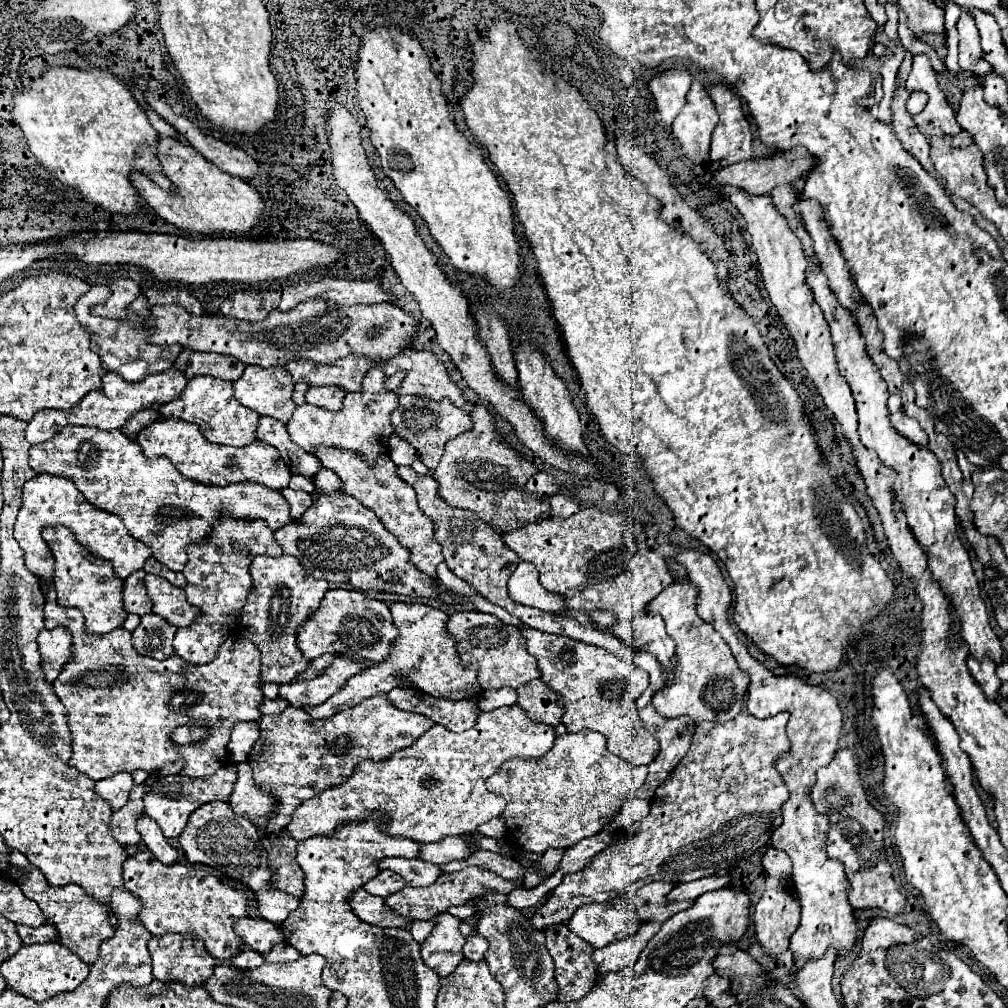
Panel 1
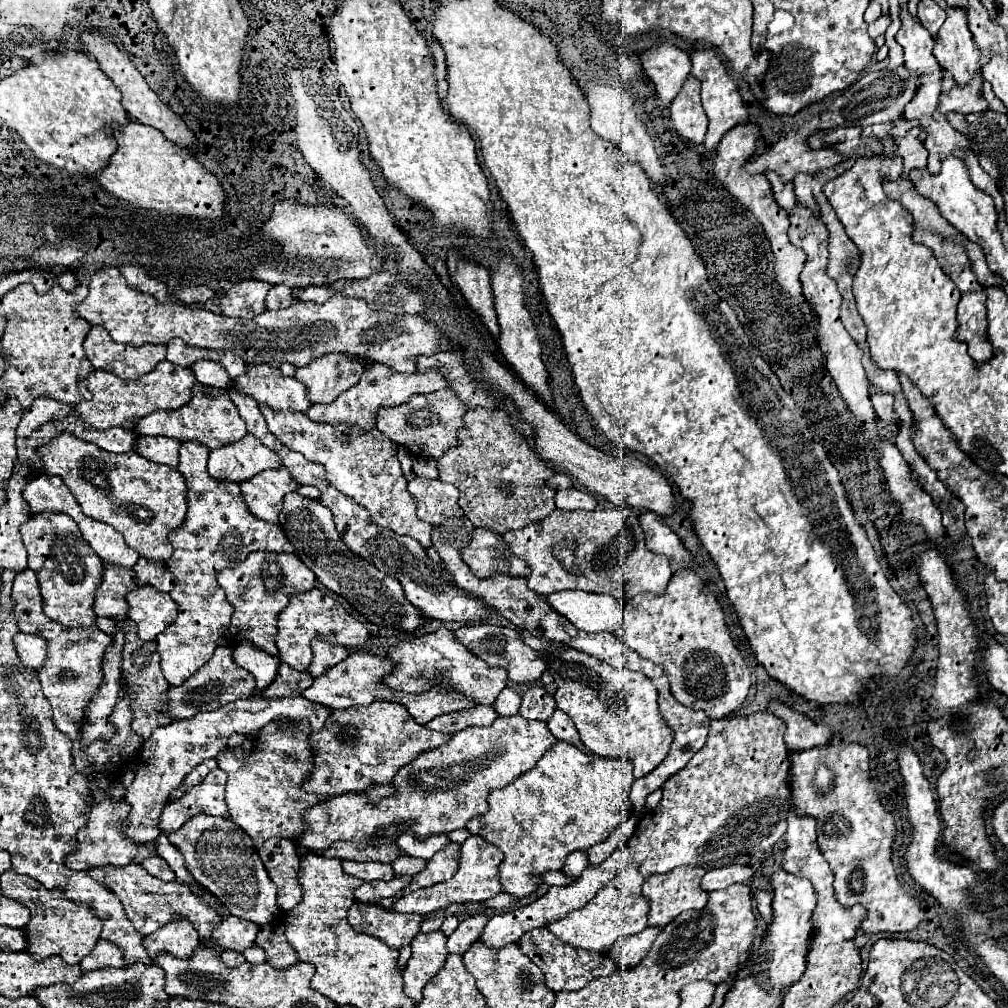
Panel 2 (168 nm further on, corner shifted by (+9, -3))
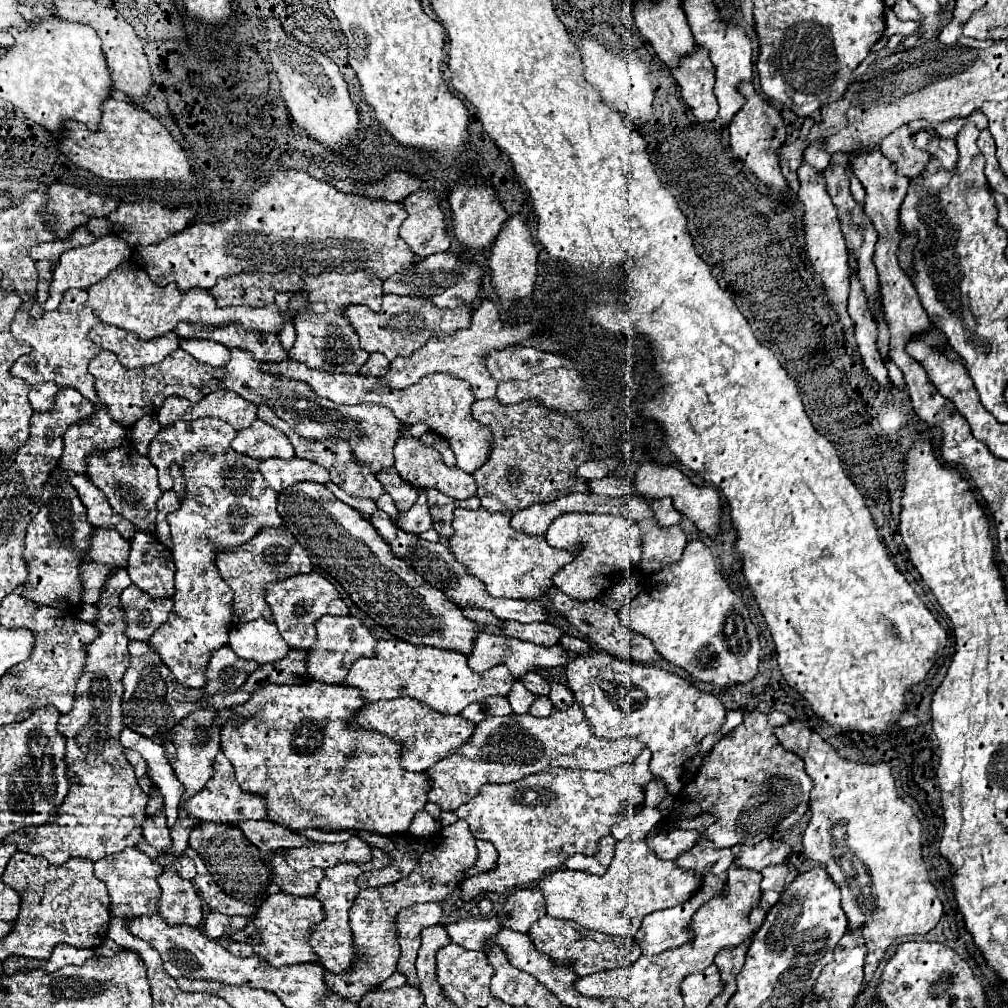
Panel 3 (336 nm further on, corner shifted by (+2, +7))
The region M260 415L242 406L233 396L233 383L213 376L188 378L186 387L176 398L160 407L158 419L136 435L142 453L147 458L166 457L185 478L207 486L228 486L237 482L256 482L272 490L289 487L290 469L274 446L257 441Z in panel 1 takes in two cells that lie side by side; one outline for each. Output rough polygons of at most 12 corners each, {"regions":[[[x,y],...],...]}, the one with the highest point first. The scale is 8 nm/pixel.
{"regions":[[[188,378],[167,416],[197,424],[208,442],[257,441],[261,418],[237,402],[233,383]],[[167,416],[136,435],[207,486],[289,487],[278,449],[208,442],[197,424]]]}

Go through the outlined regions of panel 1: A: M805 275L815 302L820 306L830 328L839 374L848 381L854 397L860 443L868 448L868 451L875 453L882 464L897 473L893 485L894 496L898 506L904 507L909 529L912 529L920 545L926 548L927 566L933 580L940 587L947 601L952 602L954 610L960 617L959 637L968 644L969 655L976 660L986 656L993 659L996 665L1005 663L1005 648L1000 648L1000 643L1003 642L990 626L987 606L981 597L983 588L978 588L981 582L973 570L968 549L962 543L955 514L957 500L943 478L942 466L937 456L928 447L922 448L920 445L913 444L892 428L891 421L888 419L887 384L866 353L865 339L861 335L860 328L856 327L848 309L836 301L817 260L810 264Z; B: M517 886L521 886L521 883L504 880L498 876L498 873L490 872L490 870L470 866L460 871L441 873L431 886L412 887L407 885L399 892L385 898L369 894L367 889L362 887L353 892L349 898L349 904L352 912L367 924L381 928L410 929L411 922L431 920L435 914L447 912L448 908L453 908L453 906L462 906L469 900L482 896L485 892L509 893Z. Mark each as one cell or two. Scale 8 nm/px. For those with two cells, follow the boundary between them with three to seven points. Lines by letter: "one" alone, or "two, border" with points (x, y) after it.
A: one
B: two, border (385, 898), (386, 904), (395, 913), (411, 921)

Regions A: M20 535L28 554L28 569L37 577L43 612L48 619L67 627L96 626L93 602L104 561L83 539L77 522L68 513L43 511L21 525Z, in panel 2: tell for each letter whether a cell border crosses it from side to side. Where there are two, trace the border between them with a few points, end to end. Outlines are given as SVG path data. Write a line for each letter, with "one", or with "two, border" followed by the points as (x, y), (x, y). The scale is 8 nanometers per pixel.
A: one

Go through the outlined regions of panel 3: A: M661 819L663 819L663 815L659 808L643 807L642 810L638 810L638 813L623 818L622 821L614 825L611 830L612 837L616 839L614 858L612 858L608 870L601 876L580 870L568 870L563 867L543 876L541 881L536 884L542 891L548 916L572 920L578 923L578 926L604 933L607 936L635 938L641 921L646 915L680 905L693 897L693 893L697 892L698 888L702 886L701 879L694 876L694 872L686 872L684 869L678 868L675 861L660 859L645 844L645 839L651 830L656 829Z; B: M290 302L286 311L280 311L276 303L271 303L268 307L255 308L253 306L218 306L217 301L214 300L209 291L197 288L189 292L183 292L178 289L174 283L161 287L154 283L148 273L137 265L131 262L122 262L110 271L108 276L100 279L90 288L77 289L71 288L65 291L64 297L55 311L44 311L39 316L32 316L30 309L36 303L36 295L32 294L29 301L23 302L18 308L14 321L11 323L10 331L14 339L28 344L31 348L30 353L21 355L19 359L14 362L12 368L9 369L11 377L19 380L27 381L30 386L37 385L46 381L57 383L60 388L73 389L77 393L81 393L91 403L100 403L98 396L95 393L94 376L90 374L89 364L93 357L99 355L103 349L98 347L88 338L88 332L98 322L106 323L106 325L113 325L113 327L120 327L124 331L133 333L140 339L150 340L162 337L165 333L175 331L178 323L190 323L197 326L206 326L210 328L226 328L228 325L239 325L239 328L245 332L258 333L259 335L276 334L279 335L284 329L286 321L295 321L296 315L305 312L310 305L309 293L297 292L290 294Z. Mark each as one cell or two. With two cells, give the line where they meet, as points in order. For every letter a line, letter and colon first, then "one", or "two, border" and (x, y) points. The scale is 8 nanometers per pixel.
A: two, border (644, 841), (626, 839), (616, 842)
B: two, border (87, 290), (85, 304), (99, 321)

